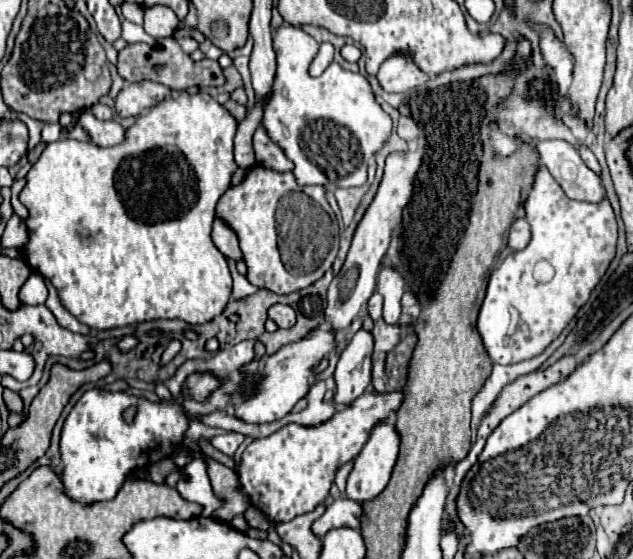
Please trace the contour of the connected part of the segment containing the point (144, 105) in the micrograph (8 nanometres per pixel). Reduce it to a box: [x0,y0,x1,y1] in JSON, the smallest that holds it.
[115,82,171,118]

